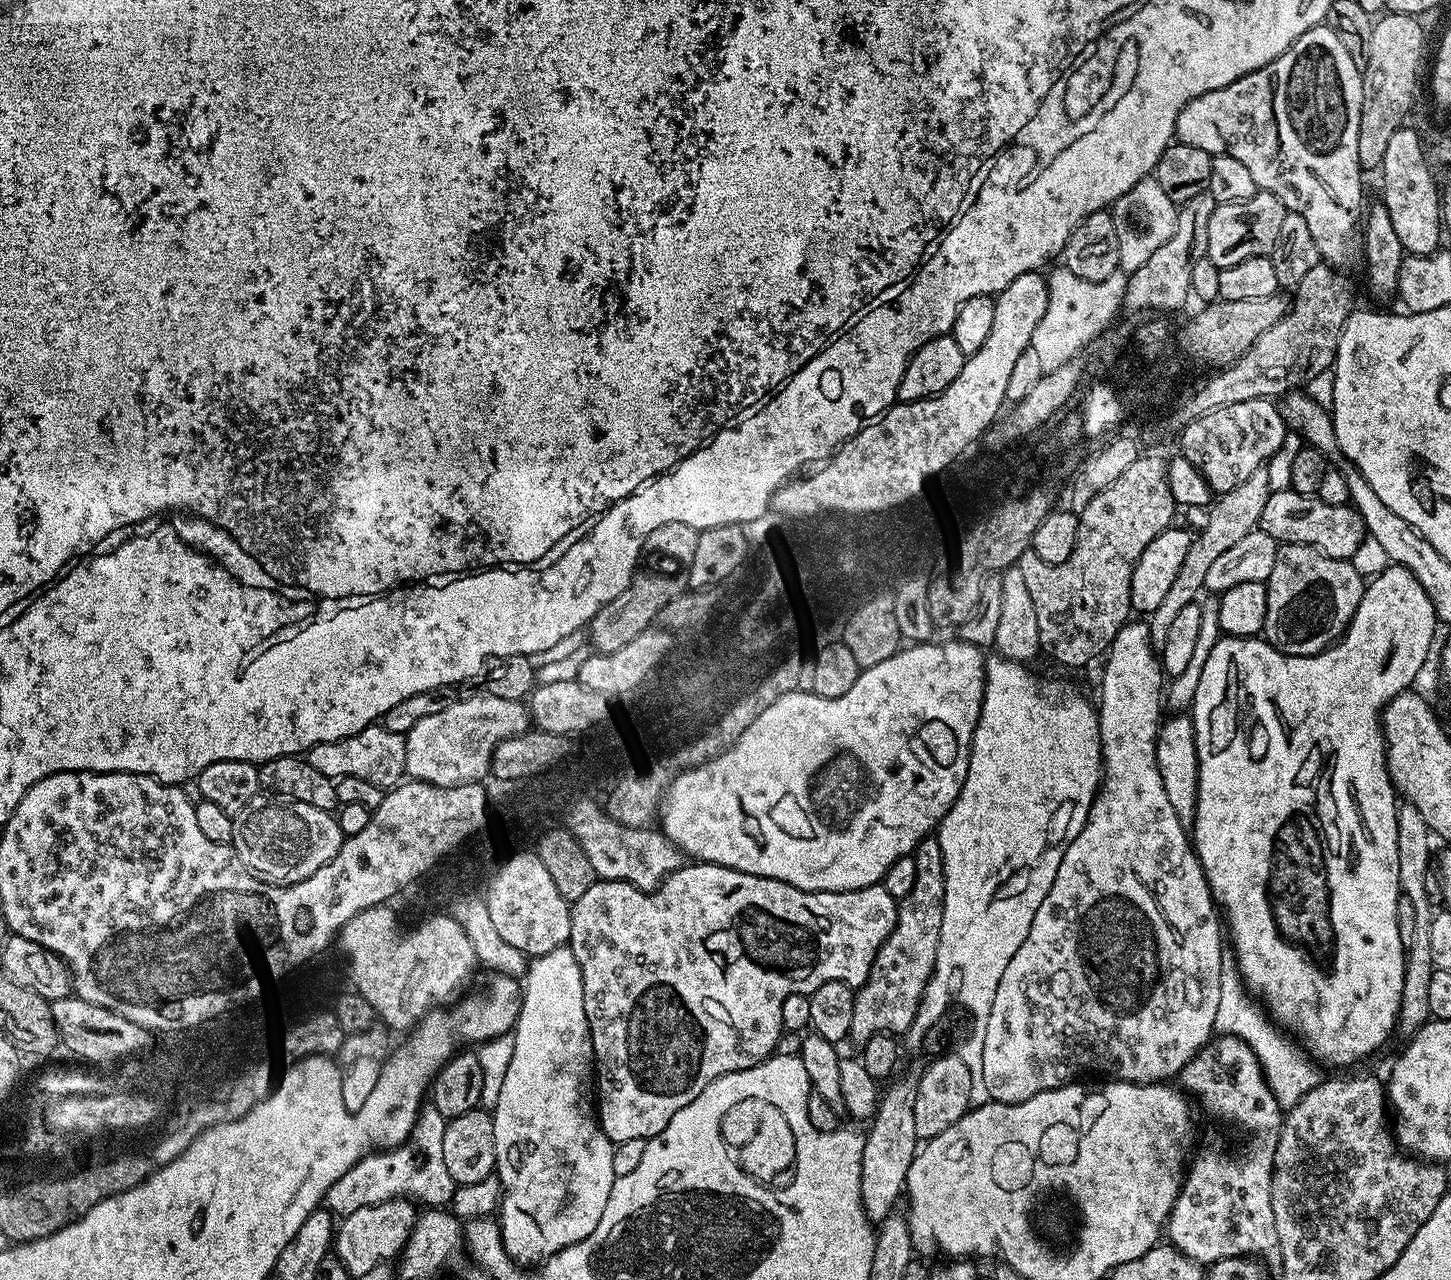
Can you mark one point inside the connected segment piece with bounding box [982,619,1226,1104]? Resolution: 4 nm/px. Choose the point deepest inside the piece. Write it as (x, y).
(1121, 973)

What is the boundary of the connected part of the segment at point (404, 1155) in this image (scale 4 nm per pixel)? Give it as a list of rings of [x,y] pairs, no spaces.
[[[431,1104],[423,1106],[415,1128],[404,1144],[394,1149],[371,1152],[342,1174],[330,1186],[324,1202],[327,1209],[337,1217],[349,1216],[363,1206],[378,1202],[409,1198],[423,1205],[440,1208],[451,1203],[456,1185],[447,1173],[443,1159],[443,1135],[447,1120]]]

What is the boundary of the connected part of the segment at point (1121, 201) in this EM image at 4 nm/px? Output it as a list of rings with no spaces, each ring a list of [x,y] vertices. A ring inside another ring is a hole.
[[[1155,178],[1140,180],[1122,198],[1118,198],[1110,209],[1114,218],[1114,230],[1118,233],[1118,258],[1120,271],[1130,274],[1138,270],[1154,255],[1158,246],[1170,242],[1170,234],[1176,229],[1176,214],[1178,206],[1166,195],[1166,190],[1158,186]]]

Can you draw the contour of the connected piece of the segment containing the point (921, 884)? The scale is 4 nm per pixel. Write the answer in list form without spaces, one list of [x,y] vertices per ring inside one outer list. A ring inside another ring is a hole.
[[[935,835],[928,836],[917,846],[914,855],[918,866],[914,890],[899,901],[894,930],[876,951],[866,982],[855,989],[854,1022],[850,1022],[850,1037],[853,1041],[857,1040],[860,1046],[883,1032],[907,1033],[918,1014],[920,999],[938,958],[938,938],[942,934],[942,910],[946,898],[946,874],[939,839]]]

